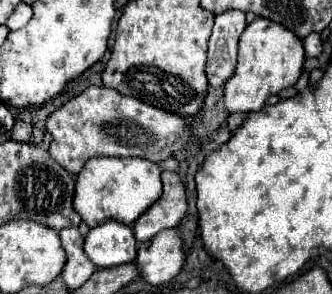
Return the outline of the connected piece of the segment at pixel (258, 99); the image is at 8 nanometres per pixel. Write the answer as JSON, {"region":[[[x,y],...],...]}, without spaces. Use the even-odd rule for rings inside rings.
{"region":[[[256,17],[238,41],[238,67],[236,73],[224,85],[224,107],[228,113],[252,113],[260,111],[268,97],[278,95],[284,89],[296,85],[304,65],[302,41],[286,27],[270,23],[270,19]]]}

